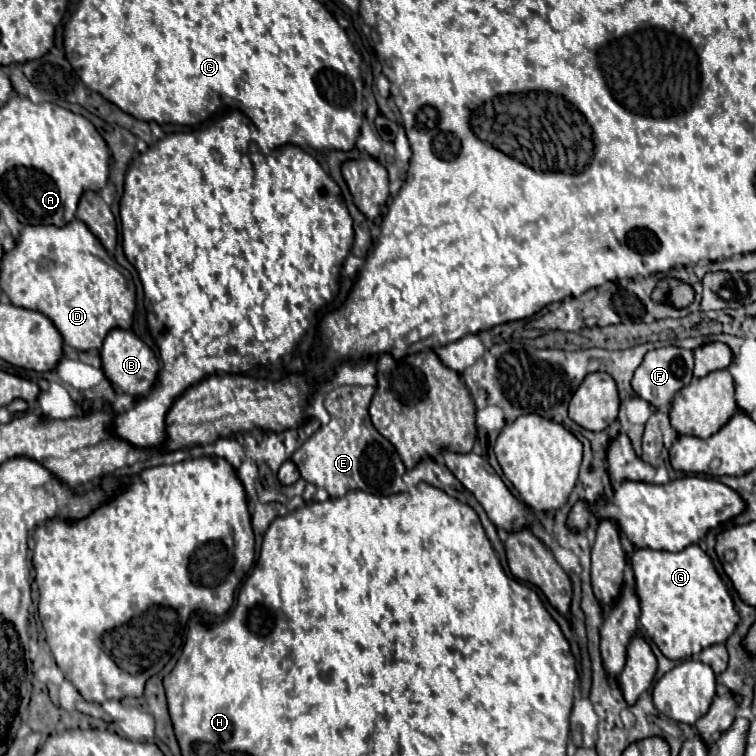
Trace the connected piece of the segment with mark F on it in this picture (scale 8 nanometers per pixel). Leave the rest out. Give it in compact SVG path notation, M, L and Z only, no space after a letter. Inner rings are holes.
M678 346L656 348L656 350L650 350L644 356L642 364L636 368L634 380L632 380L632 388L634 388L636 394L640 394L652 406L656 406L656 408L670 408L674 392L678 392L684 384L692 382L692 378L694 378L692 376L692 368L694 368L692 350L678 348Z

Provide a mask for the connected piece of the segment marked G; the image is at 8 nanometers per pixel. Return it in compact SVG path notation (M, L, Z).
M690 544L680 552L638 548L632 554L630 564L642 608L640 624L666 658L692 658L712 644L726 642L734 632L740 616L736 616L732 596L712 560L698 544Z

